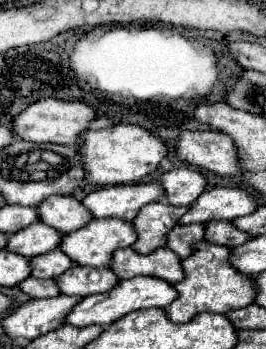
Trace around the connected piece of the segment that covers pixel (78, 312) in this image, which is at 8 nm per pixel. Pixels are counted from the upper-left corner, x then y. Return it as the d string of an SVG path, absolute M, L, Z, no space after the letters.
M137 276L137 278L129 278L129 280L121 280L117 284L117 288L113 288L111 292L105 294L95 294L95 296L87 296L83 298L67 316L67 324L73 326L91 326L91 324L99 324L99 326L109 326L115 320L123 318L129 312L135 310L145 310L145 308L167 308L173 300L177 298L175 286L171 282L153 278L153 276Z

